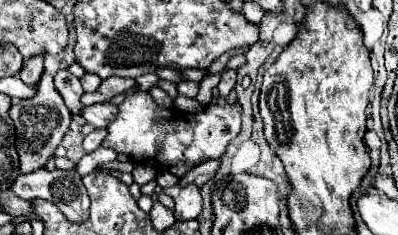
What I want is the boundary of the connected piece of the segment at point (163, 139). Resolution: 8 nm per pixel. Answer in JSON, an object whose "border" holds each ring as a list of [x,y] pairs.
{"border":[[[137,91],[119,105],[119,115],[107,127],[107,131],[109,135],[103,141],[103,147],[125,153],[137,163],[157,161],[149,164],[157,171],[169,171],[177,177],[183,177],[195,165],[207,159],[219,159],[225,153],[227,145],[241,131],[241,105],[209,103],[201,113],[176,115],[173,109],[155,105],[149,93]]]}

